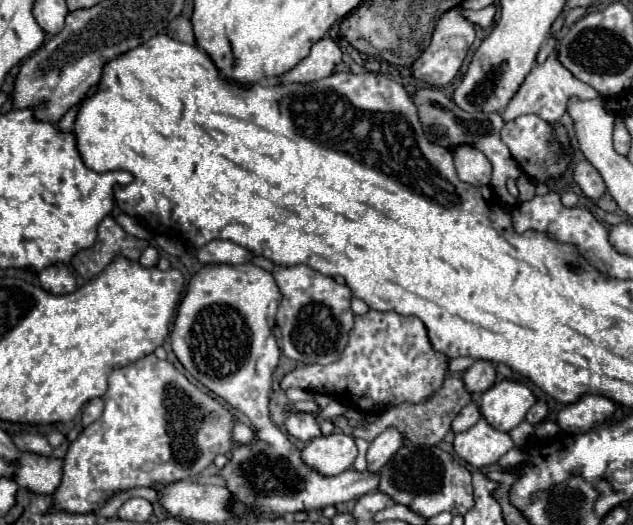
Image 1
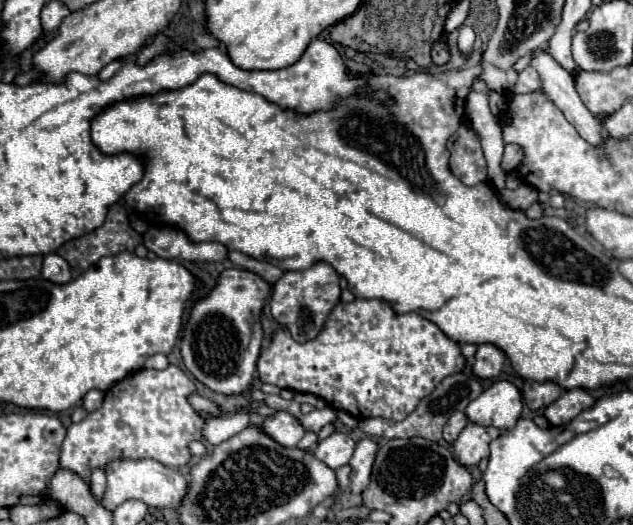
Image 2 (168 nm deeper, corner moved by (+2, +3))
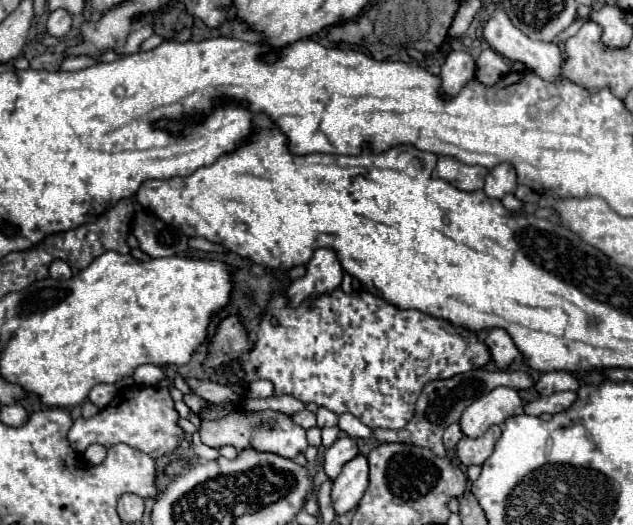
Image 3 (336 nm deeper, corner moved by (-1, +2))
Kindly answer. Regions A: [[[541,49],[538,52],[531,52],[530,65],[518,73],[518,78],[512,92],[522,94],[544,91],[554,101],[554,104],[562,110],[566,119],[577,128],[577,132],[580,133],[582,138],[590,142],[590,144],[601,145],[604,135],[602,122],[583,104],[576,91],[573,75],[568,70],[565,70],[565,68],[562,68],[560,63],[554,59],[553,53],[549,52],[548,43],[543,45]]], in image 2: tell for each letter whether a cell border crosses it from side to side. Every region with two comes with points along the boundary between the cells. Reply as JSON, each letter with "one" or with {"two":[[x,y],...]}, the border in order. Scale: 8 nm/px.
{"A":{"two":[[529,66],[538,74],[542,90]]}}

